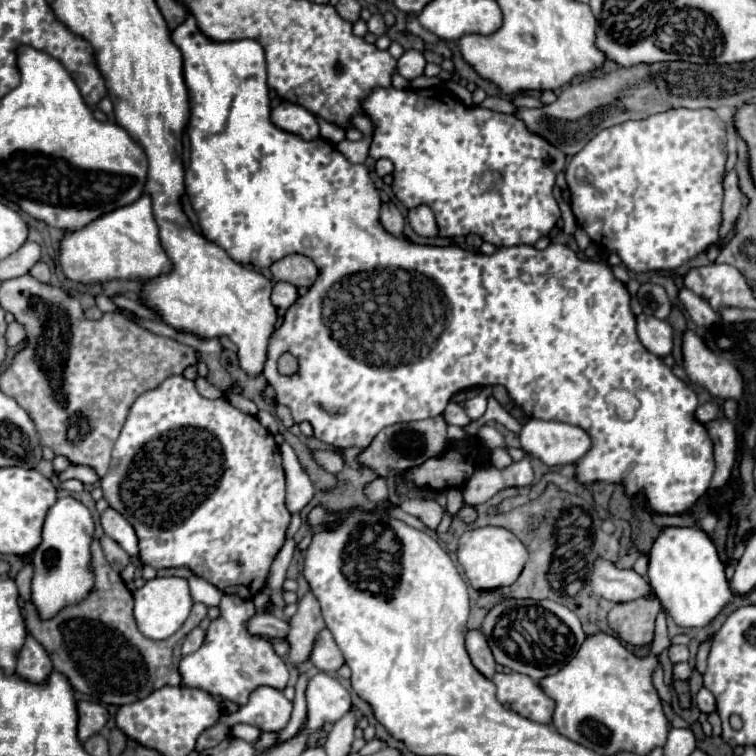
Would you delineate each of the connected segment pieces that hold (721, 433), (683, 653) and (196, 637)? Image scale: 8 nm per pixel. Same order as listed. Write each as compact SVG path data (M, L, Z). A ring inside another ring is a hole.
M717 418L705 424L709 438L713 440L713 450L715 450L715 462L717 470L711 480L711 492L719 490L727 484L733 464L735 464L735 454L737 454L737 434L735 426L727 418Z
M669 646L669 658L671 662L687 662L689 660L687 646Z
M199 626L193 628L193 630L185 636L185 642L183 642L183 656L193 654L193 652L203 644L203 638L205 638L205 630L201 630Z

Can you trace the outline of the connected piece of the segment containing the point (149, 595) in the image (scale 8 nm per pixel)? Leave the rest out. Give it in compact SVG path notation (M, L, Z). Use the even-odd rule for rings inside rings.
M165 576L147 580L143 588L135 590L135 620L139 630L153 640L165 640L173 636L183 622L187 620L193 606L193 598L189 594L189 584L185 578L179 576Z

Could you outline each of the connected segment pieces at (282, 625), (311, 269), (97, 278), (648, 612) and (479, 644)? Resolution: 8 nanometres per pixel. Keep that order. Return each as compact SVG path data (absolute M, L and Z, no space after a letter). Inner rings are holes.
M257 614L248 622L248 630L253 635L285 638L289 629L289 622L279 620L273 614Z
M289 254L271 266L273 282L289 282L297 288L309 288L317 278L317 266L303 254Z
M143 194L133 204L115 208L95 222L65 234L59 240L59 266L63 274L79 284L105 284L109 280L151 280L173 270L161 242L151 210L151 196Z
M633 600L617 604L609 612L609 624L623 642L643 646L653 640L653 628L659 610L659 600Z
M469 630L465 634L465 646L471 656L473 666L487 678L493 678L495 674L495 658L491 654L491 648L487 646L487 638L483 638L481 630Z

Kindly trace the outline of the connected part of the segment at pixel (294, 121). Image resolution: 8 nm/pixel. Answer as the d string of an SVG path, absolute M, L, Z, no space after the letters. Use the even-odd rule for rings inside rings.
M281 102L271 112L271 122L291 134L301 136L303 140L317 140L319 138L319 124L315 116L305 110L303 106L295 106L291 102Z

